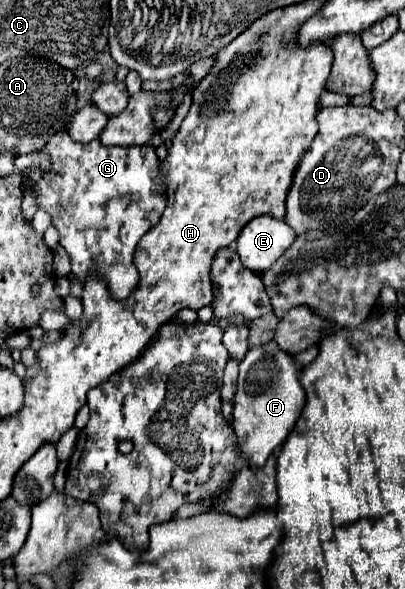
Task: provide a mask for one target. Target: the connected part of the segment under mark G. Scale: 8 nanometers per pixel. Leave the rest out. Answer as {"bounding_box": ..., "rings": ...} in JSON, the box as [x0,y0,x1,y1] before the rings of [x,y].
{"bounding_box":[30,132,166,300],"rings":[[[58,132],[44,146],[48,154],[52,154],[52,170],[42,174],[38,168],[30,172],[30,186],[36,188],[40,210],[46,210],[52,216],[52,224],[60,232],[60,244],[66,248],[72,274],[84,282],[84,272],[100,270],[108,282],[110,294],[120,300],[126,298],[138,284],[138,272],[132,262],[138,240],[144,236],[144,228],[154,228],[162,216],[166,206],[164,194],[164,178],[158,170],[158,156],[150,146],[102,146],[100,140],[92,140],[88,144],[76,144],[68,132]]]}

